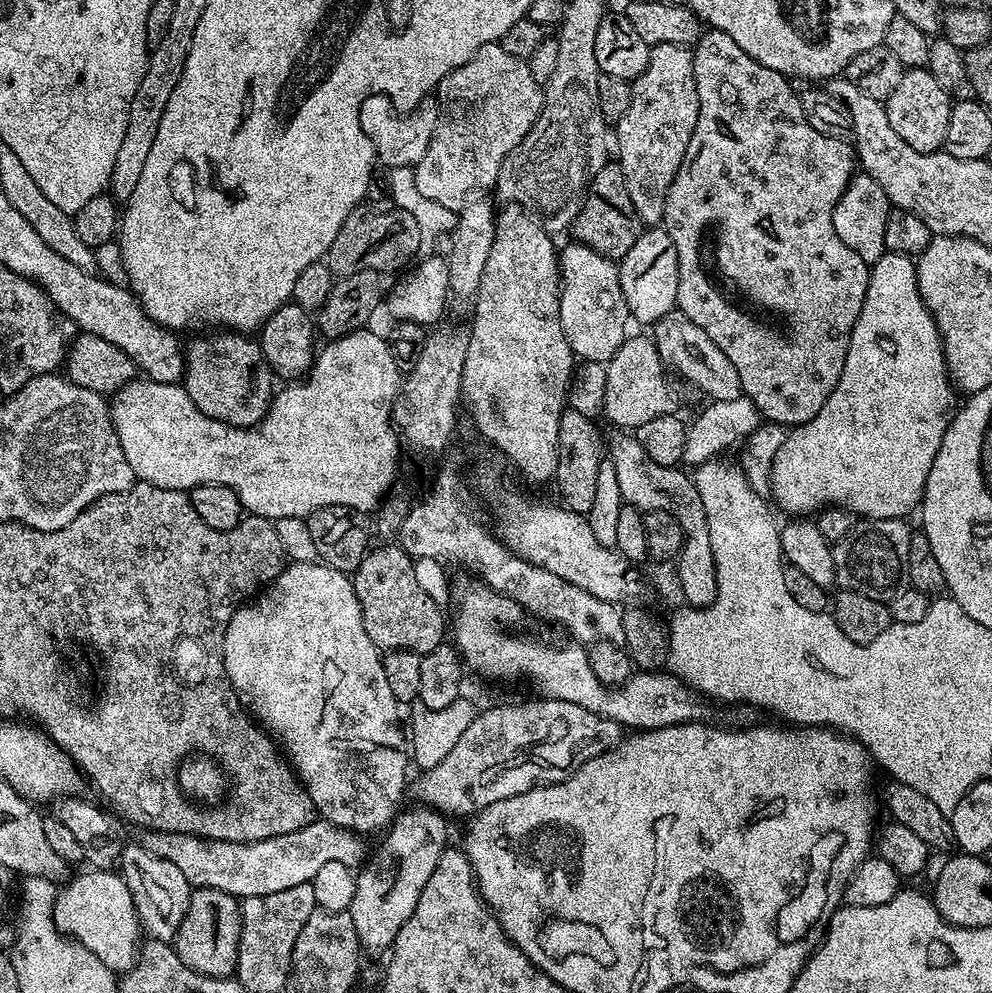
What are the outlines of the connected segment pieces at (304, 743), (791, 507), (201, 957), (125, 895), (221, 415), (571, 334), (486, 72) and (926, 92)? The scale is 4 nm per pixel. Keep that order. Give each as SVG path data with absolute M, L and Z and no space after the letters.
M292 562L285 566L275 580L255 598L241 604L239 610L230 618L224 635L224 669L241 704L267 729L273 741L286 753L297 780L308 791L317 813L323 819L357 834L376 832L379 828L384 830L391 825L401 807L400 795L404 792L404 775L408 772L408 764L410 768L410 752L406 747L405 729L404 732L400 729L401 705L394 698L394 693L386 682L381 649L377 648L374 642L370 642L370 634L366 634L366 626L362 622L362 606L354 594L349 573L334 570L323 562L311 564Z
M885 251L882 258L878 258L876 264L871 265L868 273L868 285L866 286L866 298L862 302L862 310L858 314L858 322L854 322L852 327L852 333L850 334L850 342L848 343L848 353L846 354L846 366L842 366L842 378L838 378L838 386L834 386L834 390L830 394L830 398L826 398L826 406L822 406L822 410L818 410L818 414L814 414L814 418L810 418L810 422L805 424L797 424L785 435L782 442L782 450L778 450L778 454L774 454L774 466L772 467L772 491L770 493L771 499L776 499L775 507L779 509L781 513L792 512L793 517L800 518L805 514L815 514L820 511L821 508L844 508L847 512L851 512L853 517L863 518L866 520L899 520L907 517L907 512L915 513L918 505L924 499L924 487L926 486L926 478L930 474L930 466L934 466L934 454L938 454L940 449L940 443L942 438L946 434L948 424L952 420L954 415L954 404L952 408L952 392L954 393L954 385L951 380L948 379L948 370L944 366L944 343L940 340L940 332L936 328L934 318L930 314L930 310L925 306L922 294L918 294L918 282L916 281L916 265L913 257L903 256L897 252Z
M197 888L192 893L186 918L178 926L174 947L178 958L203 976L232 976L240 945L240 900L213 888Z
M93 869L69 882L57 891L52 908L52 917L60 932L97 954L112 971L125 972L131 969L139 955L142 929L124 880L115 871Z
M212 330L207 334L197 336L200 336L197 340L186 344L184 354L182 387L186 390L186 394L190 394L190 402L194 402L194 406L198 406L198 410L202 410L202 414L206 414L218 422L235 428L253 428L268 413L268 406L274 395L274 387L272 388L274 372L269 368L259 343L251 335L231 330Z
M568 242L559 249L560 257L560 325L566 334L566 342L570 342L573 357L581 361L607 362L616 353L618 346L629 335L630 313L626 306L626 298L622 294L620 269L613 261L602 254L590 250L590 246Z
M499 43L487 44L464 66L448 72L436 88L440 117L422 162L414 169L418 190L430 202L459 213L483 188L491 189L502 162L530 134L544 104L542 86L534 82L527 60L506 54Z
M922 67L907 69L902 82L898 82L894 94L883 101L883 106L886 118L890 118L890 126L894 126L894 134L898 134L906 146L914 146L914 150L919 152L938 152L944 147L953 103L953 97L938 86L934 74L930 74L927 67Z

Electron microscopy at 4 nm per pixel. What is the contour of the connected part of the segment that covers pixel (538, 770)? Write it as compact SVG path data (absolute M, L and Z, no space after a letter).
M535 698L526 704L504 704L501 708L488 708L484 713L473 715L470 726L462 733L462 738L454 745L454 750L438 762L438 766L423 769L416 792L421 805L435 808L441 814L453 812L456 816L471 817L502 798L522 794L541 784L560 784L573 776L590 758L601 756L621 743L622 727L610 718L592 713L574 702Z

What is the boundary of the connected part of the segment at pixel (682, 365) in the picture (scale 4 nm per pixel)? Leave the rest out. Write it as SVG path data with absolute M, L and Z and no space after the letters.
M673 310L657 320L653 325L652 342L654 350L658 353L660 362L668 367L673 373L682 376L700 386L705 397L711 401L735 400L742 395L738 370L730 362L726 354L714 342L710 341L706 330L697 326L686 318L684 312Z

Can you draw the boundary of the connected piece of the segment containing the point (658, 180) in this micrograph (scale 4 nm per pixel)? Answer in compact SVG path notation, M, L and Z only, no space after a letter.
M683 44L651 45L646 70L631 85L630 106L626 106L626 114L614 124L614 144L620 147L618 163L641 225L656 226L663 221L670 182L674 182L682 158L686 158L686 146L690 146L698 122L692 48Z

